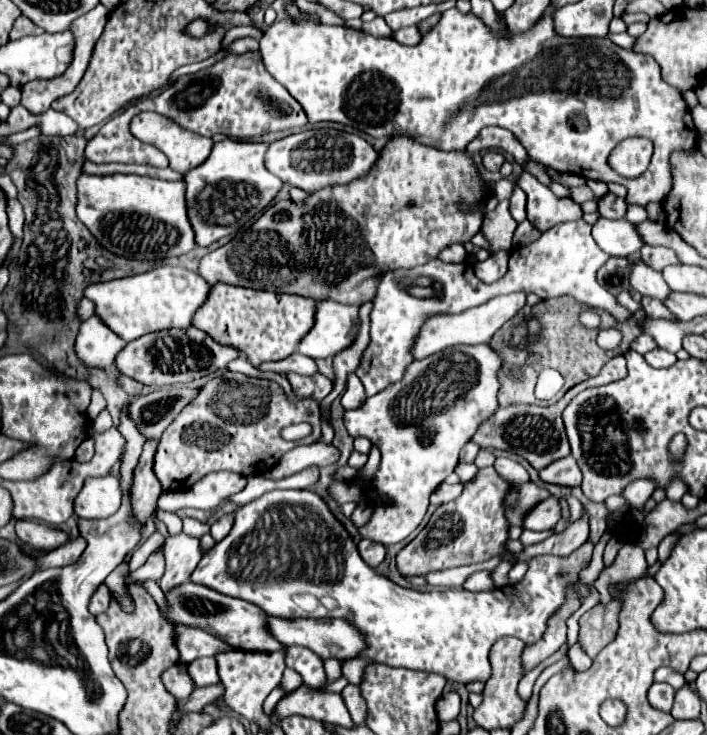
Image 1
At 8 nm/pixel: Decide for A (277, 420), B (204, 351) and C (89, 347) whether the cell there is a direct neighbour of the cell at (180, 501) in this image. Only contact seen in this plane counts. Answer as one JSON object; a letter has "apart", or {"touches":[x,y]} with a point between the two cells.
{"A":{"touches":[204,476]},"B":"apart","C":"apart"}

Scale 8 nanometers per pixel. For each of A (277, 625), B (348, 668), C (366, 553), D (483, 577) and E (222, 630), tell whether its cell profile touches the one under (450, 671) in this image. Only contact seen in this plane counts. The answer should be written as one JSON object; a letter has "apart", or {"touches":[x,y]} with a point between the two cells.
{"A":{"touches":[329,617]},"B":{"touches":[369,657]},"C":{"touches":[362,558]},"D":{"touches":[477,591]},"E":{"touches":[230,596]}}

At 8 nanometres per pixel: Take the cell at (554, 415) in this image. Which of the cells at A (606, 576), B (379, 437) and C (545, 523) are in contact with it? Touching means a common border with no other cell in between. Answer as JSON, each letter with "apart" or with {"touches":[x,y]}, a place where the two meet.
{"A":"apart","B":{"touches":[484,422]},"C":"apart"}

